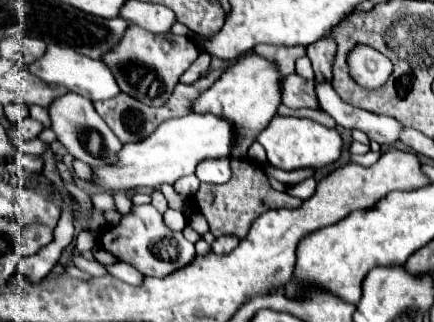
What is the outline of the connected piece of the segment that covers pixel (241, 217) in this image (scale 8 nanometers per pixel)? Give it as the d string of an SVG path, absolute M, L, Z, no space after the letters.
M249 157L243 159L231 159L231 171L233 177L231 181L223 183L223 185L211 185L211 183L201 183L199 191L193 195L193 201L197 205L197 209L205 215L205 219L209 221L211 233L215 237L221 235L235 235L239 239L243 239L251 227L251 223L265 211L269 209L295 209L301 205L301 199L291 197L289 193L281 193L275 191L269 183L269 179L265 177L261 165Z

